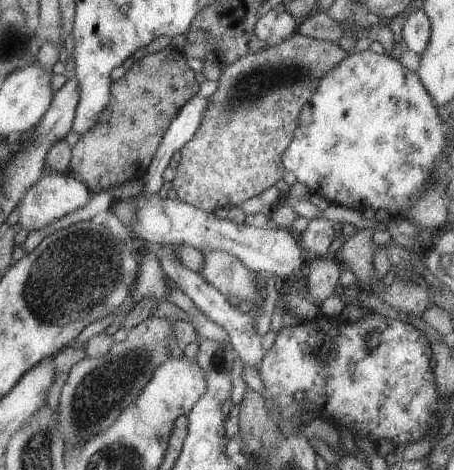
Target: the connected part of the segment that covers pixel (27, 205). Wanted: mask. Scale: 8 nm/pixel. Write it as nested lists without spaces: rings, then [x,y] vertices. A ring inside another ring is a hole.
[[[47,171],[23,191],[18,203],[18,224],[26,232],[38,231],[48,227],[53,221],[86,205],[91,193],[85,184],[70,173]]]

